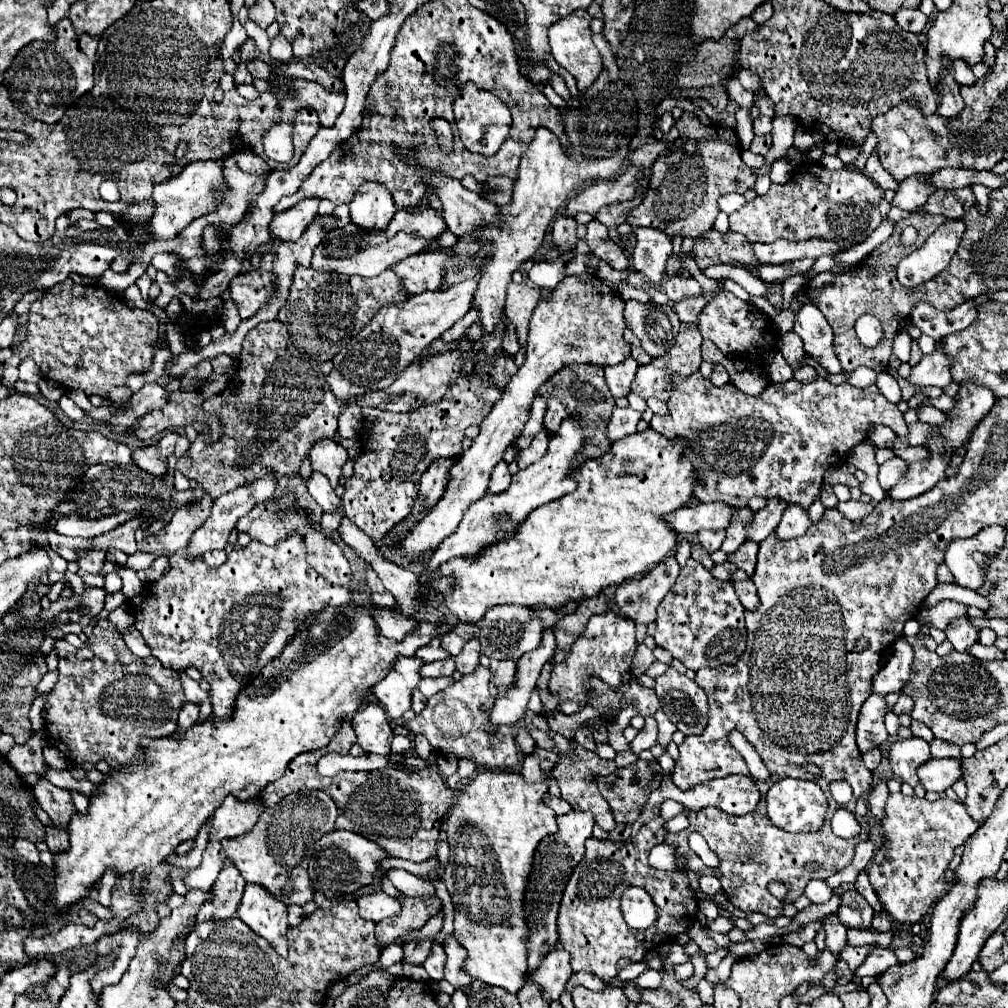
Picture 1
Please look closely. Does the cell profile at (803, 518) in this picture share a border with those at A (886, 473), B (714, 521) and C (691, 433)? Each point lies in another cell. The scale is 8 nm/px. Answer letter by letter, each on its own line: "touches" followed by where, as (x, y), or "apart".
A: apart
B: apart
C: touches (798, 505)

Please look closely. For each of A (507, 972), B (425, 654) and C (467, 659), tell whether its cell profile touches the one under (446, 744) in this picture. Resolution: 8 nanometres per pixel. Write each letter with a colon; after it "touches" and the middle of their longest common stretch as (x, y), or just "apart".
A: touches (498, 769)
B: apart
C: touches (473, 671)

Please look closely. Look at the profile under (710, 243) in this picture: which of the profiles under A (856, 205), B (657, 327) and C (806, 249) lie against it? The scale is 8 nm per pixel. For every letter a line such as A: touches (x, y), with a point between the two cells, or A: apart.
A: touches (742, 235)
B: apart
C: touches (753, 253)

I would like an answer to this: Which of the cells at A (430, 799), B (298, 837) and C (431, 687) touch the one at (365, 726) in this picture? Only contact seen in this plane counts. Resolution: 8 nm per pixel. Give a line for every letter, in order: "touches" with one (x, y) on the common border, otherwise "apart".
A: touches (354, 730)
B: apart
C: apart

